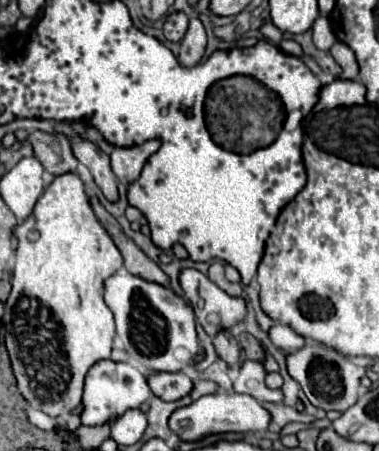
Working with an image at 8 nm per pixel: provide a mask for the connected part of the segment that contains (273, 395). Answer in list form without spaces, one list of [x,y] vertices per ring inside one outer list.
[[[246,360],[244,366],[240,368],[240,374],[238,374],[236,382],[234,382],[234,392],[250,394],[260,402],[276,402],[276,404],[280,404],[284,400],[282,390],[270,390],[264,384],[264,374],[266,372],[264,372],[264,366],[260,362]]]

